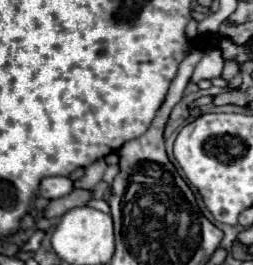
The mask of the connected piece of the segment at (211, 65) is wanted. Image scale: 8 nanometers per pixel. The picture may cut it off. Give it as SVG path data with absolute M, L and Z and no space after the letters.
M215 48L211 52L207 52L201 62L195 66L195 72L191 76L191 82L201 82L201 80L213 80L221 74L223 70L223 58L221 58L221 52Z

